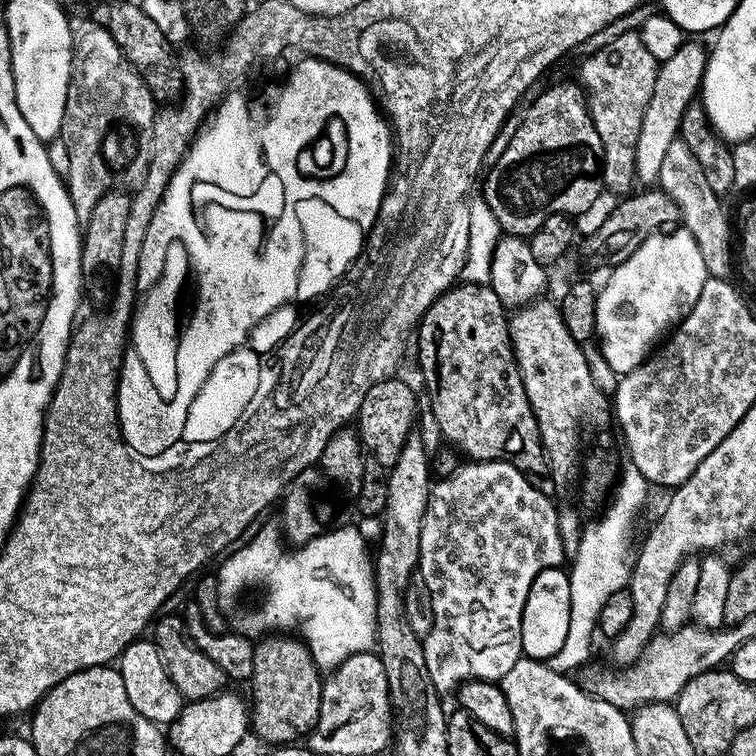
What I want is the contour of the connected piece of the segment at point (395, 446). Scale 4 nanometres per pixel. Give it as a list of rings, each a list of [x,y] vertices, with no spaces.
[[[389,378],[370,386],[358,413],[360,443],[365,453],[385,470],[391,470],[394,462],[398,462],[398,454],[402,454],[408,437],[413,435],[418,424],[418,395],[406,381],[396,379]]]

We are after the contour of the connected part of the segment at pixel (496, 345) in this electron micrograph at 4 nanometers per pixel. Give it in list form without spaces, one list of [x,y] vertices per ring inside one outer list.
[[[457,283],[443,292],[424,311],[414,336],[416,352],[420,355],[420,372],[429,388],[434,418],[445,441],[457,444],[472,462],[501,460],[512,464],[525,474],[540,476],[550,468],[550,456],[540,437],[538,422],[526,398],[516,353],[512,351],[512,336],[508,332],[510,320],[506,306],[487,284]]]

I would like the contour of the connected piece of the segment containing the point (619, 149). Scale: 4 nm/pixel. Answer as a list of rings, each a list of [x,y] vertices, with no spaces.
[[[637,31],[620,35],[613,44],[592,55],[585,55],[581,60],[578,80],[586,93],[588,110],[604,147],[605,189],[609,193],[631,193],[632,183],[638,180],[636,143],[644,111],[654,94],[658,63],[655,56],[646,50]]]

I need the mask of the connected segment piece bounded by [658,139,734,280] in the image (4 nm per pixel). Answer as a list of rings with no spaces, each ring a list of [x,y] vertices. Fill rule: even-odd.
[[[679,139],[670,142],[670,148],[662,158],[658,188],[678,206],[683,227],[688,229],[694,242],[698,242],[698,251],[702,254],[702,262],[706,262],[709,277],[728,280],[732,272],[732,256],[734,260],[734,228],[728,225],[728,216],[720,205],[723,204],[721,197],[710,190],[710,182],[706,182],[698,158],[694,158],[690,148]]]

